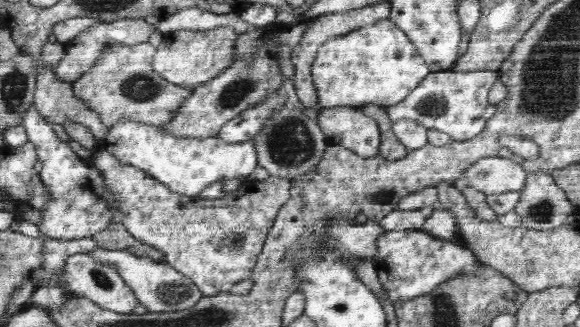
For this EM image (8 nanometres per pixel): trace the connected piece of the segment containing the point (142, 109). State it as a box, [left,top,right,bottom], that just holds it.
[72,42,193,128]

